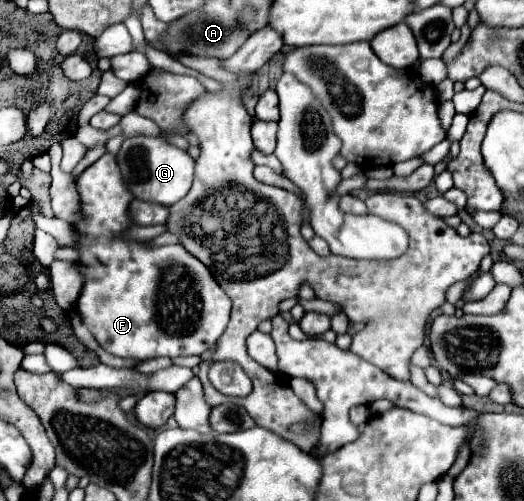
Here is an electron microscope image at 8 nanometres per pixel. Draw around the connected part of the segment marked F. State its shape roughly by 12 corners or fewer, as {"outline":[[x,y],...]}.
{"outline":[[112,154],[78,176],[76,308],[110,354],[210,350],[230,298],[180,244],[120,238]]}

